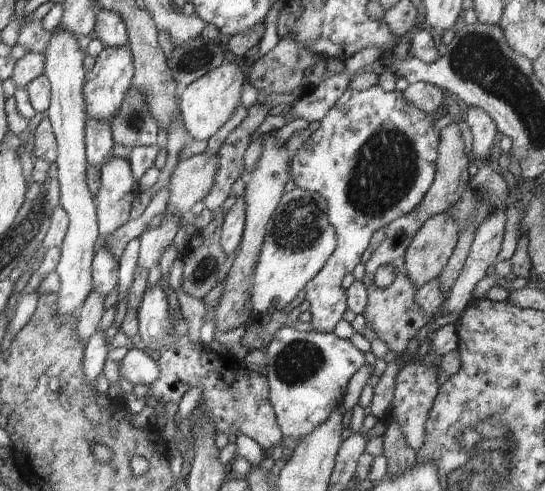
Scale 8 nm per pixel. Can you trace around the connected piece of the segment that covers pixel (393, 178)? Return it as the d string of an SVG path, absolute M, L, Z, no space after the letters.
M379 85L367 90L345 90L335 106L319 122L319 128L310 133L309 144L299 148L290 160L290 178L298 188L319 192L327 200L327 219L335 230L335 251L323 269L304 288L306 300L311 303L311 330L333 333L343 314L348 310L343 279L361 263L363 252L379 230L410 214L427 195L435 179L440 132L433 128L439 116L429 116L403 99L402 92L385 92Z

